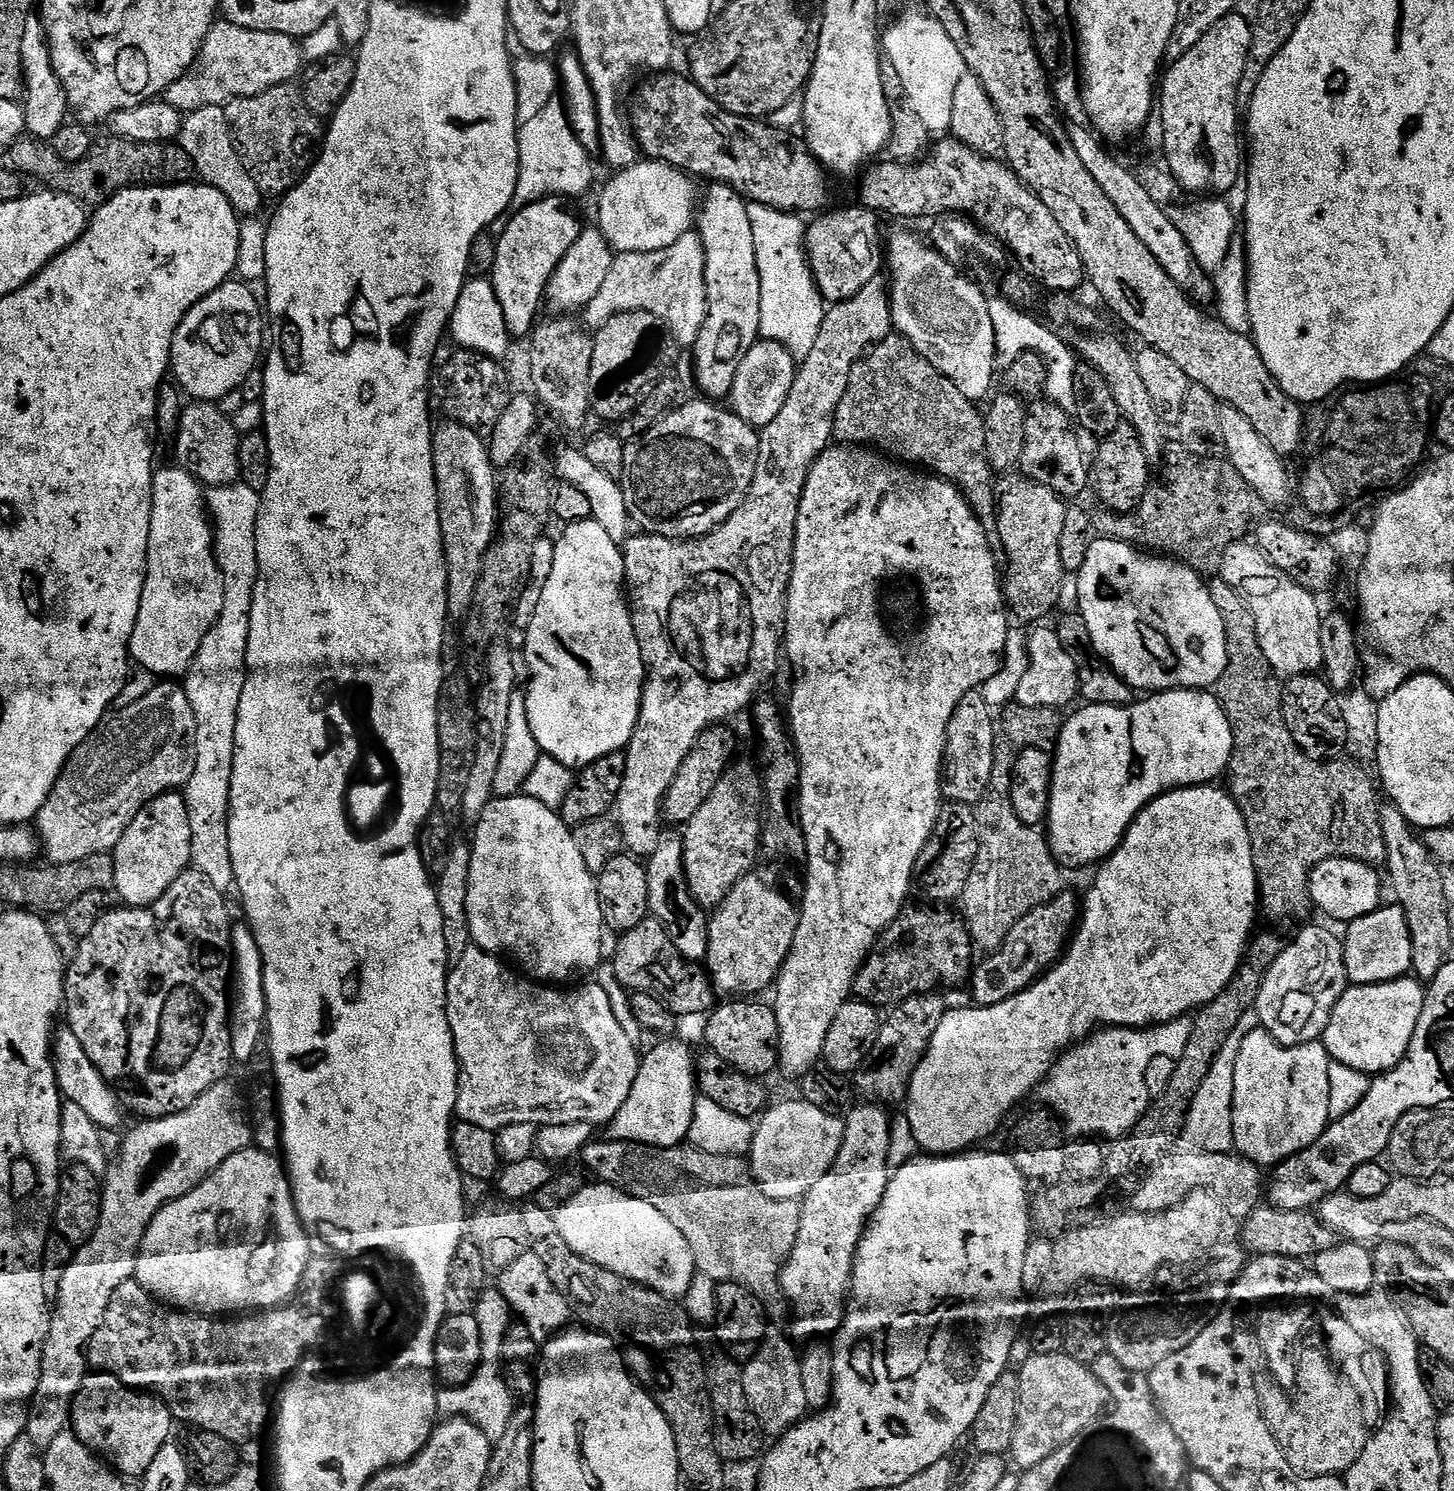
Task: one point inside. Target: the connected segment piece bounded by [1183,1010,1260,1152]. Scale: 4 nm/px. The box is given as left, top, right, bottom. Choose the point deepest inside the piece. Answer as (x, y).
(1209, 1125)

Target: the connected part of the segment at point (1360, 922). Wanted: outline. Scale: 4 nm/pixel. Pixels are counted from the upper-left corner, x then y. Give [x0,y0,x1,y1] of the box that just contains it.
[1342,905,1413,986]

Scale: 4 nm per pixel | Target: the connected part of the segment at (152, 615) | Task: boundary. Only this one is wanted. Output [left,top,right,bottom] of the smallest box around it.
[128,466,224,678]

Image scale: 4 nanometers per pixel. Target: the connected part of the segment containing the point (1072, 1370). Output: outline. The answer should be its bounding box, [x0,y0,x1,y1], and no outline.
[1010,1351,1106,1470]

